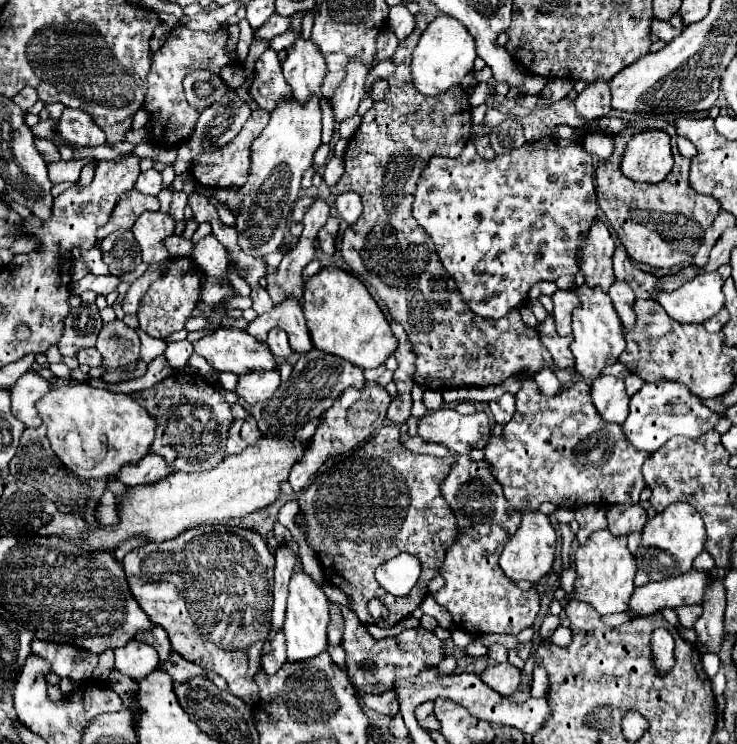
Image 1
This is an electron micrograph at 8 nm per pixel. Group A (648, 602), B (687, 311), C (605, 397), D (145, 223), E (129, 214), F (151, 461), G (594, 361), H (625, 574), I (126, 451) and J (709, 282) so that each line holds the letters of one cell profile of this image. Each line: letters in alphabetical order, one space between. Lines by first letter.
A
B J
C
D
E
F
G
H
I

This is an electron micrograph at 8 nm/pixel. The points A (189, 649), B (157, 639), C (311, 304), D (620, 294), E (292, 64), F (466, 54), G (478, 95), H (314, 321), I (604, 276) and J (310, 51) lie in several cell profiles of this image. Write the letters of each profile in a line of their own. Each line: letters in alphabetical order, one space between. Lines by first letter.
A
B
C H
D
E J
F
G
I

